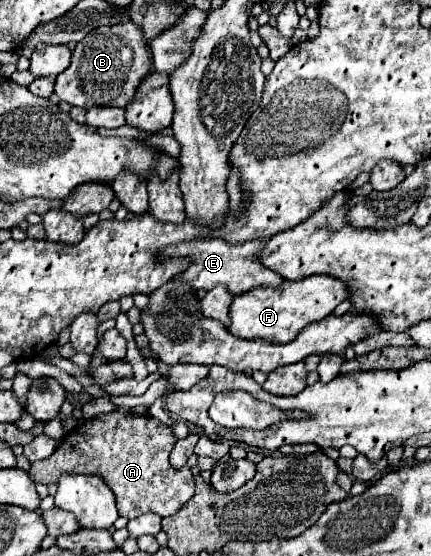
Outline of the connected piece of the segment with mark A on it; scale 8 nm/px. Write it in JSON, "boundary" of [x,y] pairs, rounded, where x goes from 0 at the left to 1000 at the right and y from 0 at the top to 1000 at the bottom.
{"boundary":[[[227,745],[223,752],[162,773],[116,824],[79,831],[70,856],[74,863],[102,871],[135,867],[144,853],[232,856],[265,885],[278,928],[302,935],[339,921],[394,928],[450,888],[450,856],[441,842],[404,845],[390,831],[404,799],[408,784],[399,781],[399,770],[381,766],[362,752],[348,752],[343,745]]]}

